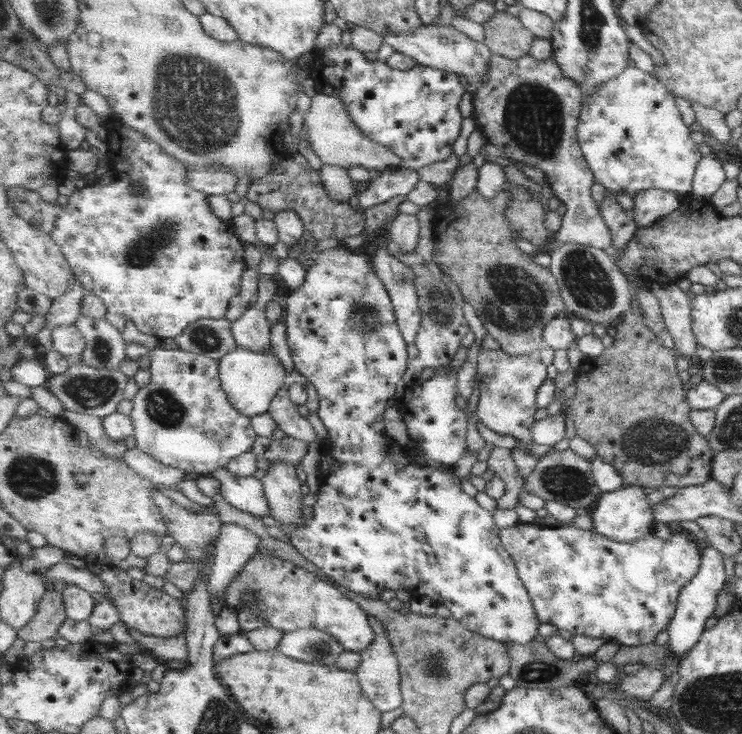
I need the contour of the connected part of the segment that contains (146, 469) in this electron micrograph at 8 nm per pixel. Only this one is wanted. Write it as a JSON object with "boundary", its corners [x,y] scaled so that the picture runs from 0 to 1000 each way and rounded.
{"boundary":[[[185,608],[174,612],[164,624],[204,659],[228,663],[235,669],[244,670],[244,659],[256,647],[241,638],[218,632],[206,620],[193,616]]]}

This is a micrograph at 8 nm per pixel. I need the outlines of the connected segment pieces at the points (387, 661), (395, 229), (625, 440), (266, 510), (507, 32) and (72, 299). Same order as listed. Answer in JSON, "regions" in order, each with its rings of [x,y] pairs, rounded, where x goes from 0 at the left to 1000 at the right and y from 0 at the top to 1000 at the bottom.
{"regions":[[[[497,838],[500,853],[507,861],[504,876],[484,891],[489,895],[487,907],[478,913],[488,931],[489,940],[501,954],[509,967],[515,970],[530,970],[542,962],[544,951],[542,944],[542,914],[536,892],[532,891],[531,880],[527,877],[526,865],[522,864],[519,847],[511,846],[508,841]]],[[[536,290],[522,309],[524,326],[539,345],[553,345],[563,337],[566,313],[562,294],[544,290]]],[[[858,406],[850,409],[849,421],[832,443],[832,454],[823,473],[802,486],[799,496],[786,495],[778,504],[775,523],[778,537],[761,556],[760,564],[770,569],[778,594],[799,608],[814,629],[832,638],[845,661],[891,666],[895,662],[943,662],[956,654],[956,609],[950,595],[935,584],[930,575],[931,559],[925,546],[925,534],[910,504],[910,485],[885,465],[869,440],[869,421]]],[[[306,636],[290,640],[282,649],[294,655],[294,674],[301,676],[309,687],[338,703],[365,711],[372,719],[377,718],[375,710],[367,710],[365,691],[352,653],[344,649],[314,649]]],[[[681,15],[670,16],[651,37],[651,56],[663,72],[691,80],[714,75],[722,50],[702,31],[698,22],[689,22]]],[[[96,368],[96,373],[98,373],[98,383],[96,383],[93,398],[73,406],[67,424],[59,429],[61,443],[67,447],[101,443],[104,435],[111,429],[111,409],[117,398],[98,368]]]]}

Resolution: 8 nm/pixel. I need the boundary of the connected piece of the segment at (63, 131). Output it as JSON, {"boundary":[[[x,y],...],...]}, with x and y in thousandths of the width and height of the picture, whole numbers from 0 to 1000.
{"boundary":[[[88,123],[86,125],[85,157],[77,172],[81,177],[80,185],[85,199],[93,204],[101,204],[115,200],[119,176],[102,163],[102,147],[108,138],[106,129]]]}

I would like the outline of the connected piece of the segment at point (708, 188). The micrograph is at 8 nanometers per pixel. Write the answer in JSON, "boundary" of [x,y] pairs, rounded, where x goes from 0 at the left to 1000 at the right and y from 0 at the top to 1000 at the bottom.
{"boundary":[[[951,211],[941,221],[935,237],[935,252],[929,264],[937,270],[956,272],[977,244],[973,222],[961,213]]]}

